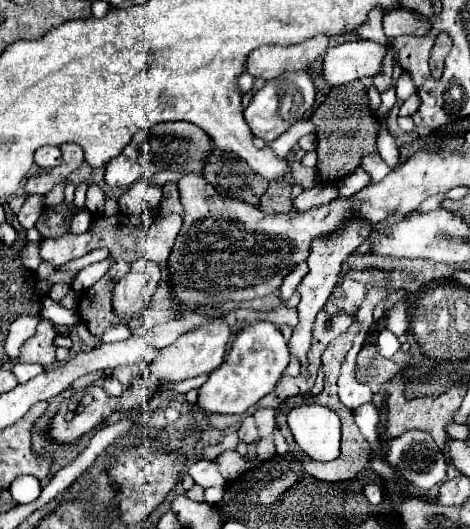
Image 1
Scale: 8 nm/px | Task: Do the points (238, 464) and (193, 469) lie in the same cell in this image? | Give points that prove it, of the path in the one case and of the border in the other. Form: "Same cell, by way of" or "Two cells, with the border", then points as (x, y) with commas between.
Two cells, with the border (215, 460), (216, 464), (218, 465), (218, 470), (220, 471), (220, 474), (227, 481), (229, 481), (229, 483)

